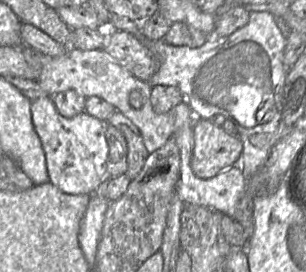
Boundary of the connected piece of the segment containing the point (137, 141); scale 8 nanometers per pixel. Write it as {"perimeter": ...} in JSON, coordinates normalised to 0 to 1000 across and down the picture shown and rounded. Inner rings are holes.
{"perimeter":[[[382,404],[343,452],[359,456],[392,478],[415,518],[418,570],[415,629],[408,640],[431,665],[461,632],[477,585],[487,574],[458,482],[418,434]]]}

